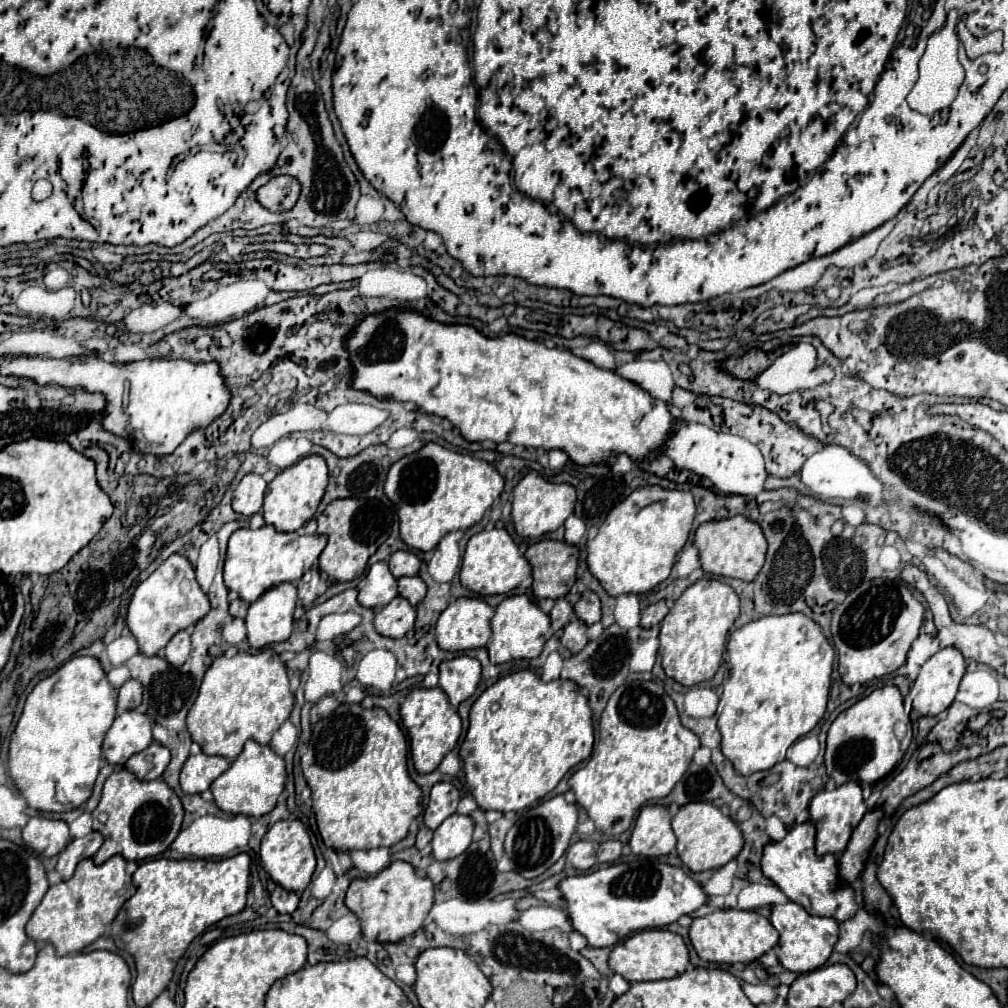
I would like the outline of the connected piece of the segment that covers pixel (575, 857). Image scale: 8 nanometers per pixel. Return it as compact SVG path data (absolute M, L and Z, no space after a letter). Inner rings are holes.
M578 840L574 842L568 852L566 860L576 868L576 870L588 870L596 864L596 848L590 840Z

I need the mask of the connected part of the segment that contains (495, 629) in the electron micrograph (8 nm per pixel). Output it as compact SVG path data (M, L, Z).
M526 594L508 596L502 600L496 608L496 614L492 618L492 638L488 640L486 648L490 654L492 664L510 662L516 658L536 658L540 656L544 642L550 632L550 616L544 614L538 604L534 604Z

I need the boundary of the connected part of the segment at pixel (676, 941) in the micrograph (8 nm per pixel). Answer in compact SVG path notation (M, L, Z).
M652 928L652 930L636 932L626 940L622 940L620 944L616 944L614 950L610 952L608 964L612 972L622 974L628 982L664 980L664 978L674 978L682 974L690 965L690 956L680 934L662 930L662 928Z

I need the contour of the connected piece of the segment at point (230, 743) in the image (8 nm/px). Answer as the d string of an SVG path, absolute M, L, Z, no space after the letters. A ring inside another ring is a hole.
M264 648L256 654L238 652L232 658L218 656L218 660L214 660L214 664L210 664L210 668L206 670L198 698L188 712L188 732L192 740L200 744L204 754L236 758L242 752L242 746L248 738L256 740L258 744L268 744L274 730L278 730L288 720L292 704L294 704L294 694L290 690L286 666L280 662L278 654L272 648Z

